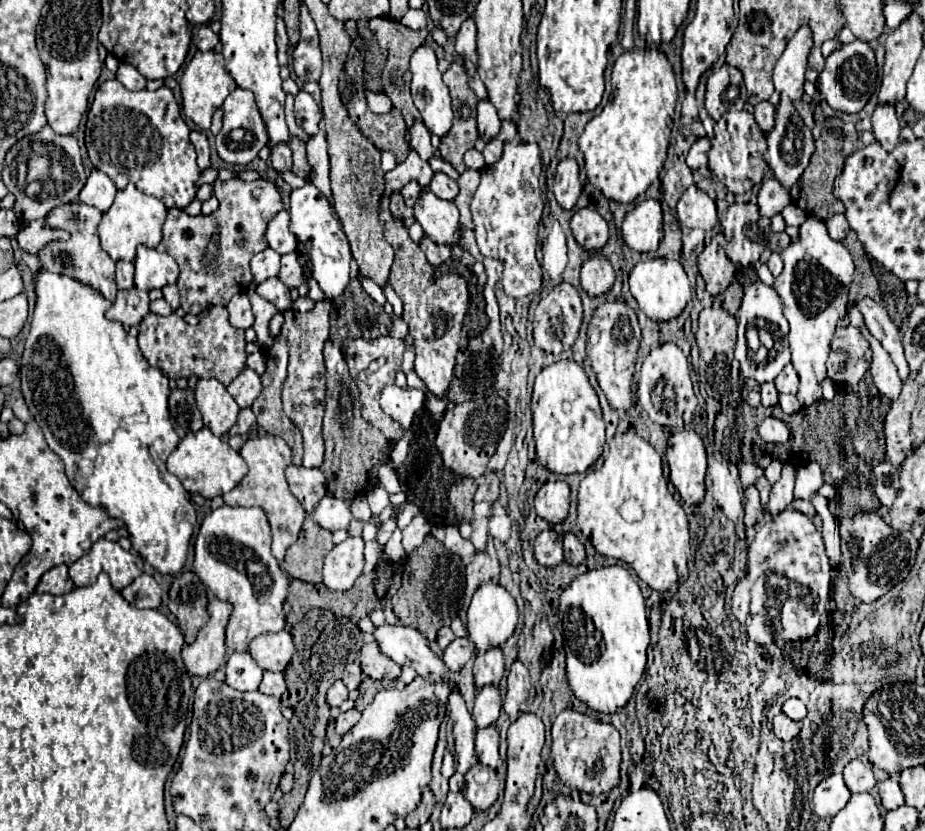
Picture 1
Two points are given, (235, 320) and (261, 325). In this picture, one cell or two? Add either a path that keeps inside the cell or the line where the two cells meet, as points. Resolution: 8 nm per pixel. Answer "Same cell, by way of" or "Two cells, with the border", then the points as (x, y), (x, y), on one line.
Two cells, with the border (247, 293), (248, 298), (250, 299), (252, 312), (254, 313), (255, 318), (253, 327)

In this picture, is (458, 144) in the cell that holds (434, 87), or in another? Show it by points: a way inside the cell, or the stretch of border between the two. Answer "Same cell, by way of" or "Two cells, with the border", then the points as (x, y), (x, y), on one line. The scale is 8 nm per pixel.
Two cells, with the border (439, 137), (448, 133), (448, 130), (452, 127), (454, 117), (451, 96), (448, 86), (444, 84), (443, 73)

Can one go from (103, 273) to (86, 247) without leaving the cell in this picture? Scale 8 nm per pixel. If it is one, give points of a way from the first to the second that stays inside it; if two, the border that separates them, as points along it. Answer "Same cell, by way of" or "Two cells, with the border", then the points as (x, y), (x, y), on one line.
Same cell, by way of (96, 261)

